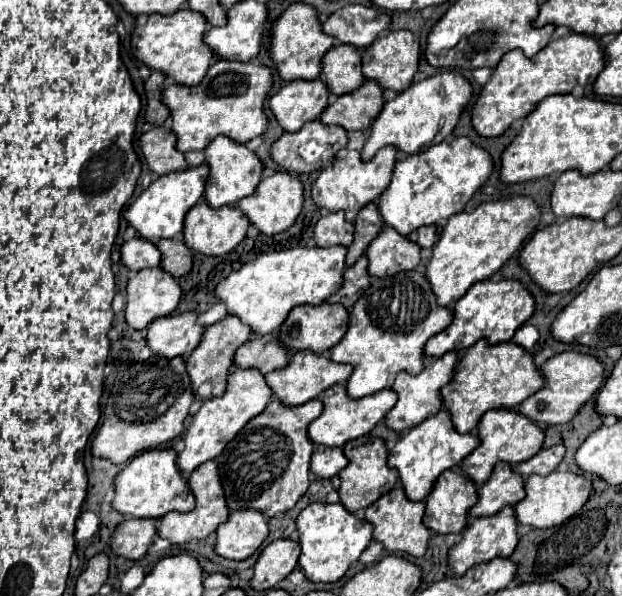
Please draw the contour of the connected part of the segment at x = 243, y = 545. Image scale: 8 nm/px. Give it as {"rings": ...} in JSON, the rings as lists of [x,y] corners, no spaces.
{"rings":[[[241,509],[229,515],[227,523],[217,529],[215,551],[227,559],[247,559],[251,557],[267,539],[269,523],[257,509]]]}

